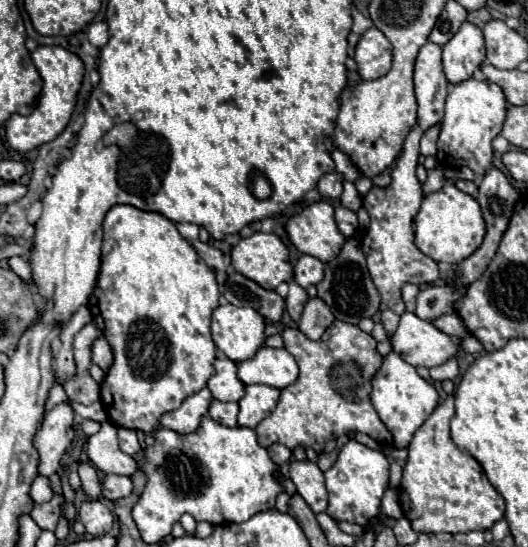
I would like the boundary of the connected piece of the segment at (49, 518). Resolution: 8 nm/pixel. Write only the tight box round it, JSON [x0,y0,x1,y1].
[30,495,63,531]

